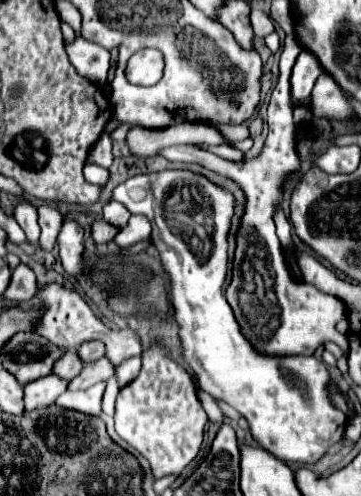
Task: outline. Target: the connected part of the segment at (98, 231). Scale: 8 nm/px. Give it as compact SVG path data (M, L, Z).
M104 218L92 222L92 238L112 238L112 236L116 236L118 232L120 232L120 228L106 224Z

